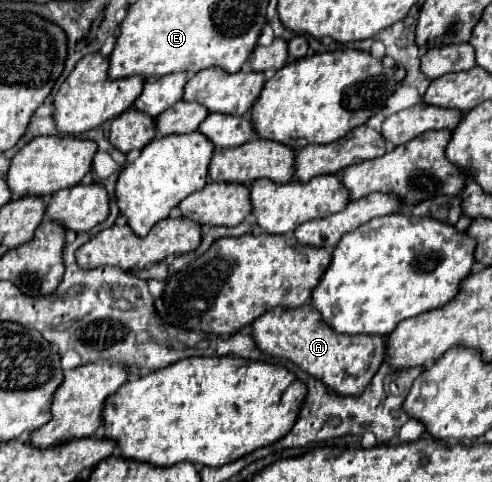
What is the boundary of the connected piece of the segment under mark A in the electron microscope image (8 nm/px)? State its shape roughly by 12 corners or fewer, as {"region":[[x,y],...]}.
{"region":[[311,308],[253,322],[261,352],[359,396],[387,336],[337,334]]}

